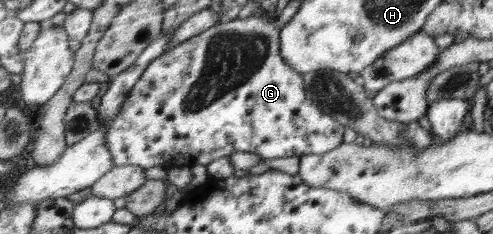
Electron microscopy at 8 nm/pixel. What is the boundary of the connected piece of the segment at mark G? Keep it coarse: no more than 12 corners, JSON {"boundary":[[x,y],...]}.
{"boundary":[[275,20],[156,58],[108,126],[114,166],[324,154],[344,127]]}

